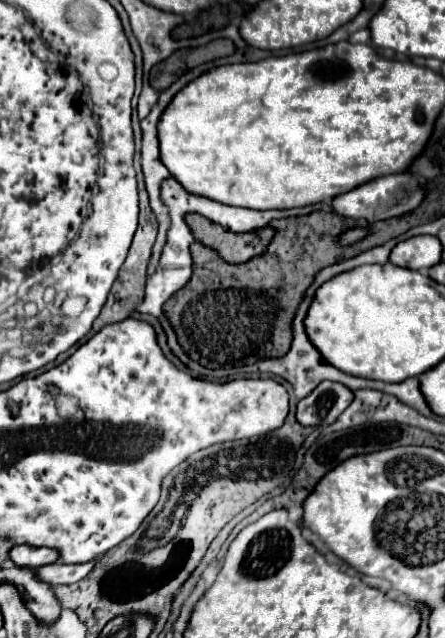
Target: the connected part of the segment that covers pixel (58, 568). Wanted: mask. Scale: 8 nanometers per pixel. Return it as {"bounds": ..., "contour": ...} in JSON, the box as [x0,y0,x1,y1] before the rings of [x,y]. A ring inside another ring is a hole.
{"bounds":[37,561,93,585],"contour":[[[93,561],[85,563],[85,565],[61,565],[61,563],[53,563],[53,565],[45,565],[37,569],[37,577],[41,577],[41,581],[49,583],[49,585],[69,585],[69,583],[77,583],[79,579],[83,579],[91,569],[93,569]]]}

